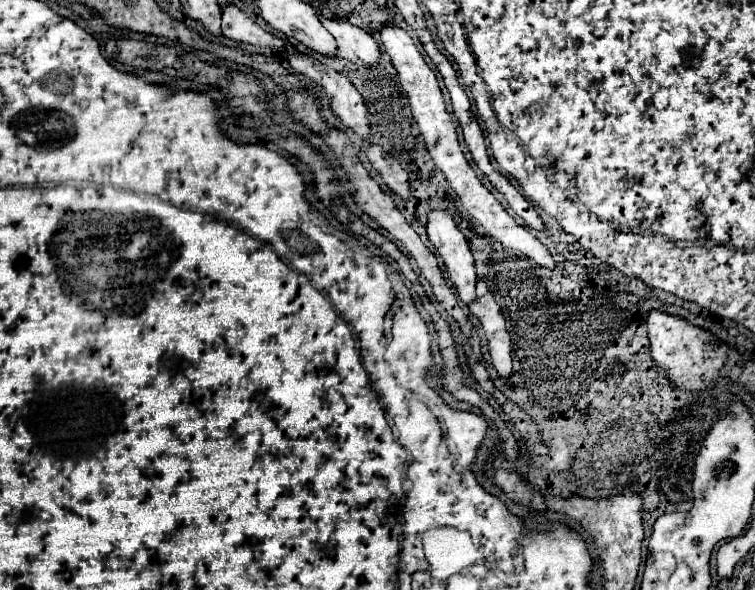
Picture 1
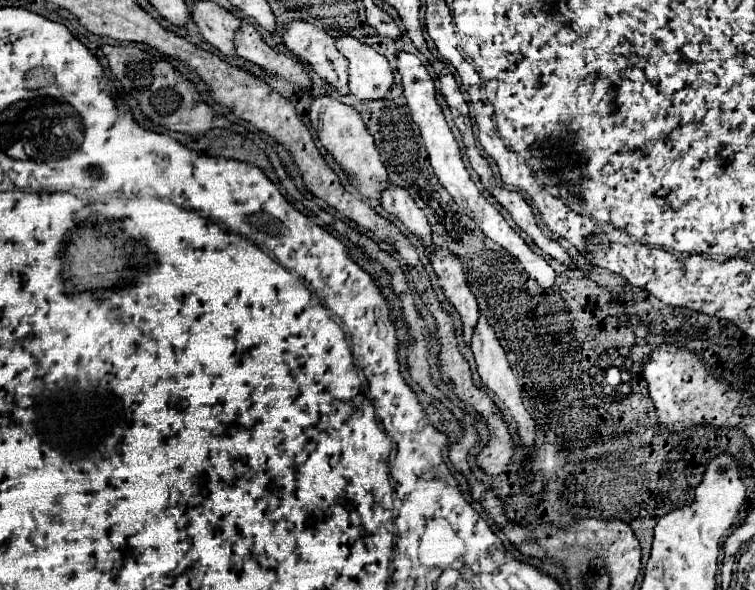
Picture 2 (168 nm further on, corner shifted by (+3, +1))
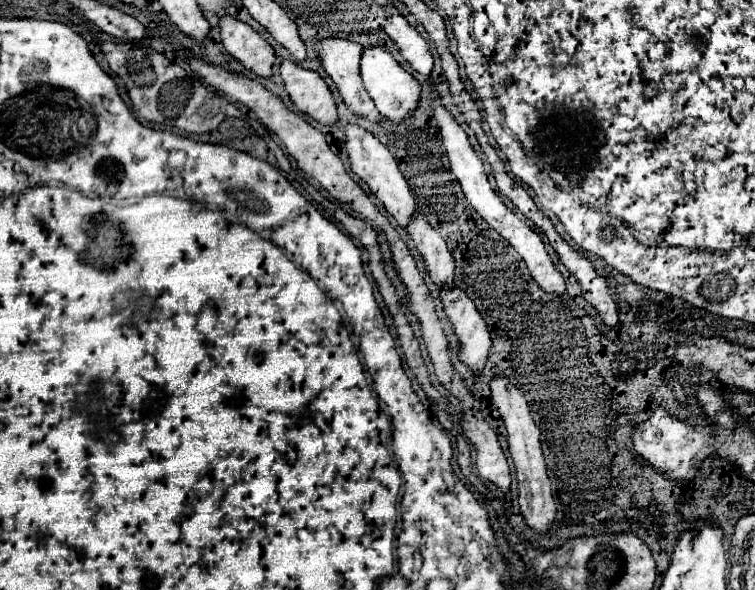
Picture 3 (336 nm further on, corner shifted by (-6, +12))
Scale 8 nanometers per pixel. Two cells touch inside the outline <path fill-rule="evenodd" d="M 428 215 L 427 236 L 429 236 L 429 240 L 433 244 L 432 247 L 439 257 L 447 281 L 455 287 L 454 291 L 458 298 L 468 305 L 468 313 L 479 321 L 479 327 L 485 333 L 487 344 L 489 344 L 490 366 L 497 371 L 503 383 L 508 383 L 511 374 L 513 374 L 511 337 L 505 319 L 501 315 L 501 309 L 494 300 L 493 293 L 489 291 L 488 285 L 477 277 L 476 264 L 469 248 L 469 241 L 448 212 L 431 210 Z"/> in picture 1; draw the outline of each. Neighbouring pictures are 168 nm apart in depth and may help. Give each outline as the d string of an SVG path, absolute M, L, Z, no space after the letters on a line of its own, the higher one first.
M431 210L428 215L427 236L429 236L429 240L433 244L432 247L439 257L445 276L447 276L447 281L455 287L454 291L461 301L467 305L472 304L476 301L476 283L478 277L474 257L469 248L469 241L465 238L463 232L459 230L453 217L448 212Z
M481 279L476 283L476 301L468 307L468 313L479 321L479 327L485 333L491 356L490 366L497 371L503 383L508 383L513 374L511 337L493 293Z

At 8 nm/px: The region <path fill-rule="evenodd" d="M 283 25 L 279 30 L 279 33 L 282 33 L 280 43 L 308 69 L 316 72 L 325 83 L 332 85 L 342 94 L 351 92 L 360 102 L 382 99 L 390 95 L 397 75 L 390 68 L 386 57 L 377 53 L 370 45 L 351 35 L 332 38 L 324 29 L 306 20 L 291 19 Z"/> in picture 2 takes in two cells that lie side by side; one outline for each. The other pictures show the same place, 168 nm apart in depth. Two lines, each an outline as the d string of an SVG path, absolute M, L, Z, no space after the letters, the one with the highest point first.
M291 19L283 25L279 30L279 33L282 33L280 43L289 50L291 55L295 56L297 60L301 60L301 63L305 64L308 69L316 72L325 83L332 85L342 94L348 94L347 60L344 55L340 54L340 50L336 49L335 38L332 38L324 29L318 28L316 24L306 20Z
M351 35L335 37L335 45L347 60L349 92L360 102L390 95L397 75L384 55Z

